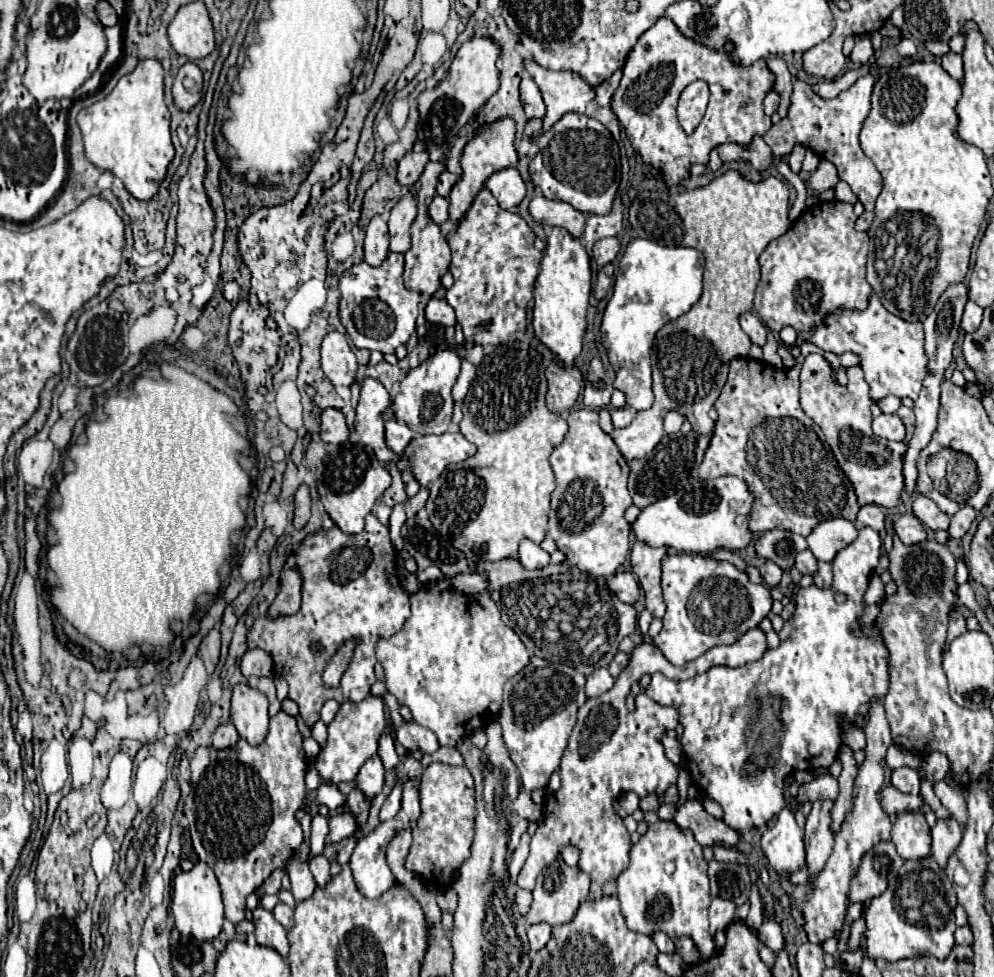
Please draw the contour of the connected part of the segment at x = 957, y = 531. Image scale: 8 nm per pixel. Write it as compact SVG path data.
M964 505L964 507L952 517L952 523L950 523L950 529L948 529L950 537L952 537L952 539L962 539L962 537L966 535L966 531L970 529L974 517L976 517L976 511L974 511L970 505Z

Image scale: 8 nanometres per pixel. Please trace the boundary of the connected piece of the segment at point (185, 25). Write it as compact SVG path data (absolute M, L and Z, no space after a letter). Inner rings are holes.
M194 1L180 7L168 27L168 39L178 55L188 59L208 57L216 47L216 39L204 3Z

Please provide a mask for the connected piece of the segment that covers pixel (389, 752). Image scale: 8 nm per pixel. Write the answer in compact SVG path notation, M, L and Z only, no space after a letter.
M384 727L380 741L378 741L378 757L382 759L386 769L394 769L398 765L398 755L394 749L394 739L392 739L392 729Z

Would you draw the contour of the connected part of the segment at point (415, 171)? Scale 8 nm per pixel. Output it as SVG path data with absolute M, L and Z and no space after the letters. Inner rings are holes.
M412 151L412 153L404 155L398 163L398 183L408 185L408 187L418 183L420 175L424 173L426 163L428 163L428 153L426 151L422 151L422 153Z

